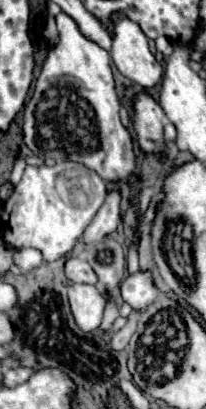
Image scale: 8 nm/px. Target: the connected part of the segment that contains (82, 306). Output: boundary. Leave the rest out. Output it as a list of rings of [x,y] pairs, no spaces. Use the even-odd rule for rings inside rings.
[[[71,285],[69,287],[69,303],[71,303],[73,319],[81,331],[89,333],[101,325],[105,299],[101,299],[101,293],[97,287]]]

